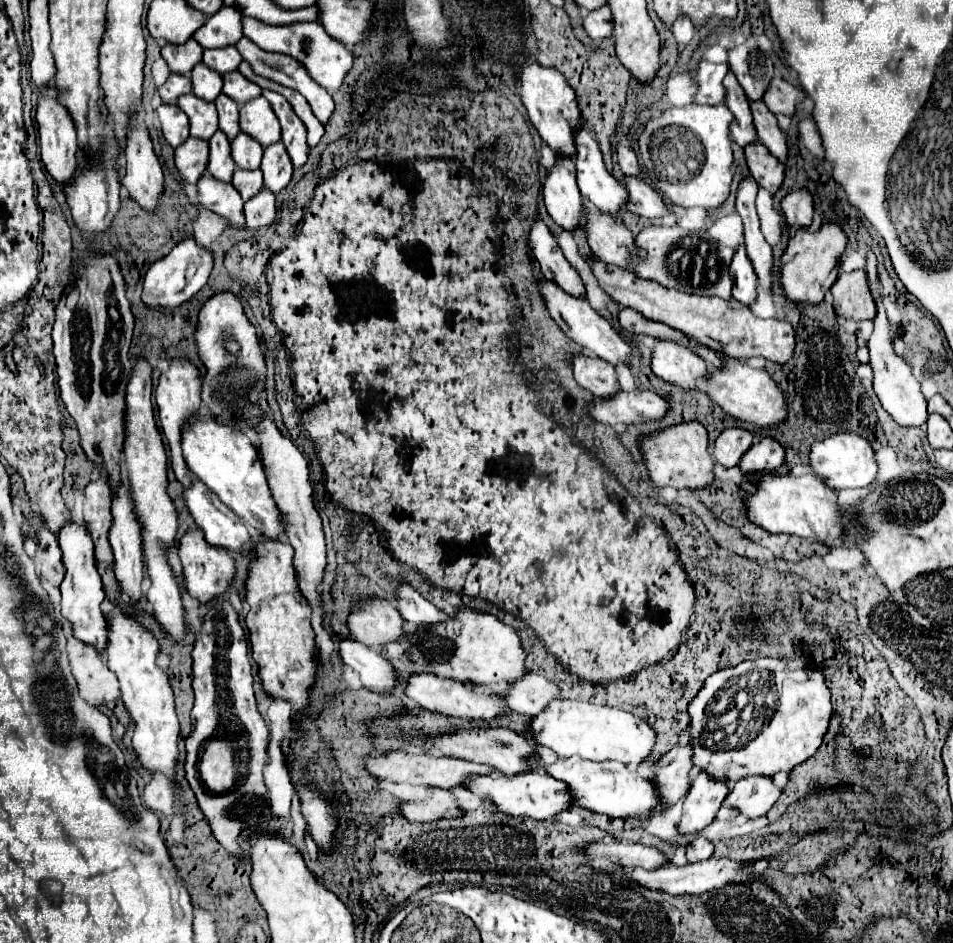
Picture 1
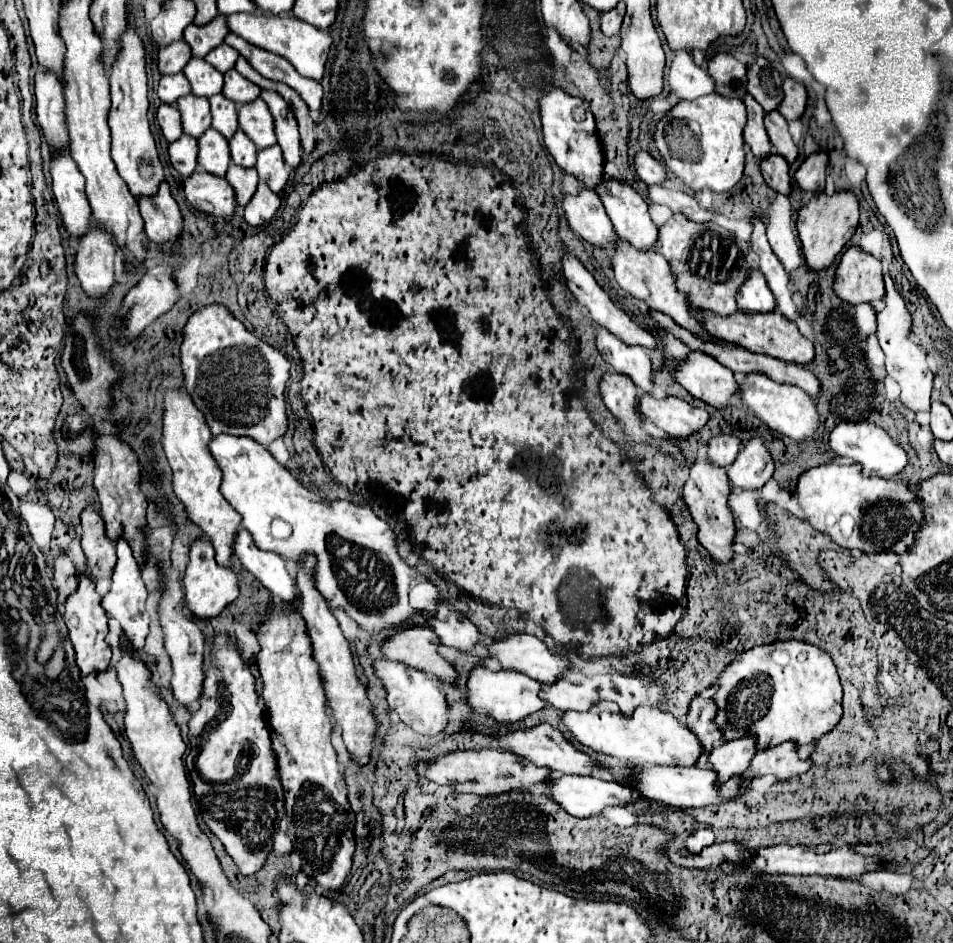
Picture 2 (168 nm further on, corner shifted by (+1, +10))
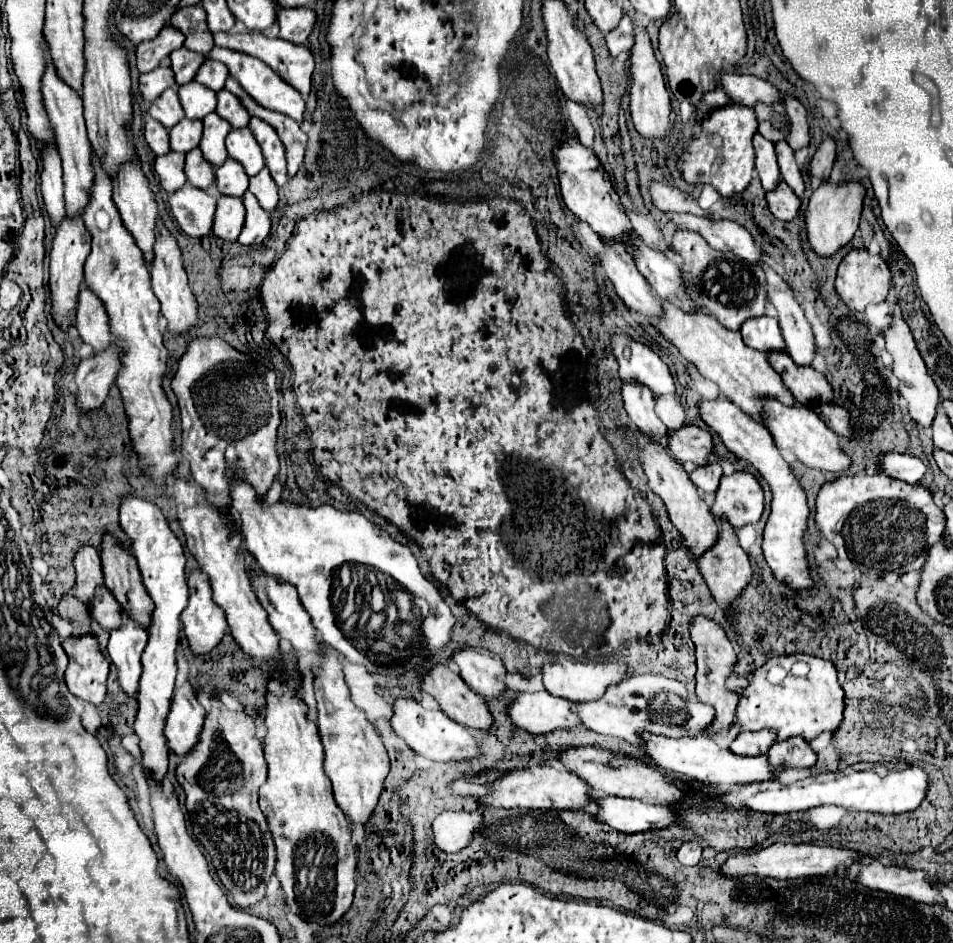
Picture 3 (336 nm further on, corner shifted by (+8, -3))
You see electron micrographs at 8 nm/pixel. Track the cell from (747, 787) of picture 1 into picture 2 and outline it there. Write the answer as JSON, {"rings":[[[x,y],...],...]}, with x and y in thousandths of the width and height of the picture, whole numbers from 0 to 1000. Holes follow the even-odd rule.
{"rings":[[[821,787],[810,793],[795,795],[787,810],[789,810],[789,817],[785,819],[787,825],[812,821],[818,827],[827,827],[829,823],[844,821],[852,812],[852,806],[850,804],[842,806],[837,802],[835,787]]]}

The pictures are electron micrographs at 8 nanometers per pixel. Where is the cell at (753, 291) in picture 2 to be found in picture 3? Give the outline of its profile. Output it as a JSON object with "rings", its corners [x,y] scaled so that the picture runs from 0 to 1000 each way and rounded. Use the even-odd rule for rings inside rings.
{"rings":[[[799,334],[794,338],[784,338],[778,345],[778,357],[782,366],[796,372],[824,372],[815,338]]]}

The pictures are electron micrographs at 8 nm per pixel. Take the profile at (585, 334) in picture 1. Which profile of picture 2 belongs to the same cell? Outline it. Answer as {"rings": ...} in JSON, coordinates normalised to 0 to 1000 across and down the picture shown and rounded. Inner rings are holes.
{"rings":[[[625,346],[625,367],[632,380],[642,388],[644,394],[659,399],[667,409],[672,409],[676,416],[684,418],[684,384],[676,369],[672,367],[655,367],[648,358],[642,358],[638,350]]]}

